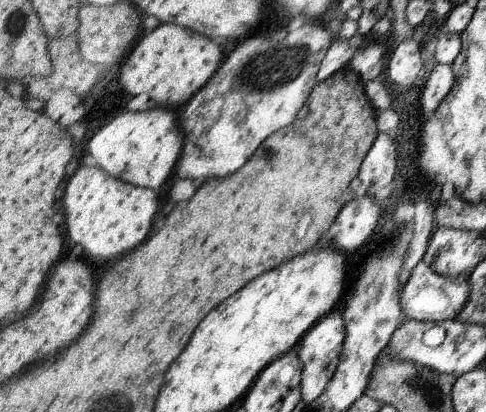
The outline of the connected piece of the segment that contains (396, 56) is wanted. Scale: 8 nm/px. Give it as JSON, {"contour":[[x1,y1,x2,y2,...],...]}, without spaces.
{"contour":[[408,37,398,44,387,64,389,80,409,89,424,68,423,58,421,58,422,51,419,37,416,39]]}

